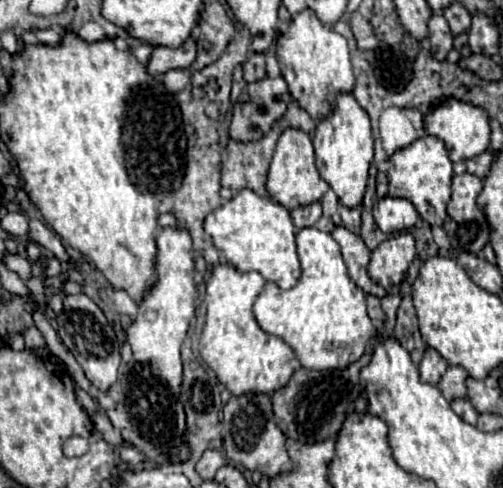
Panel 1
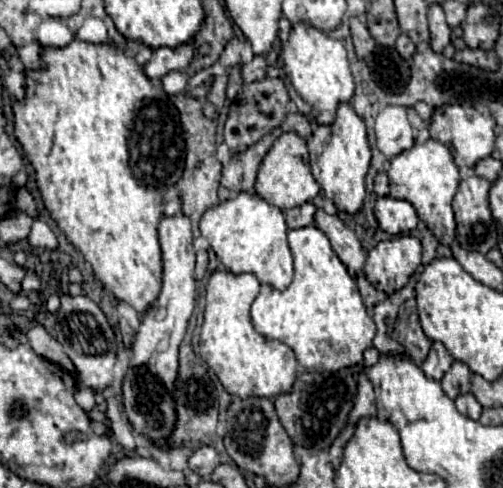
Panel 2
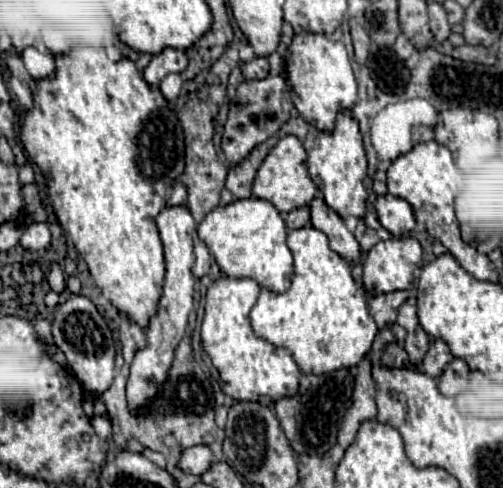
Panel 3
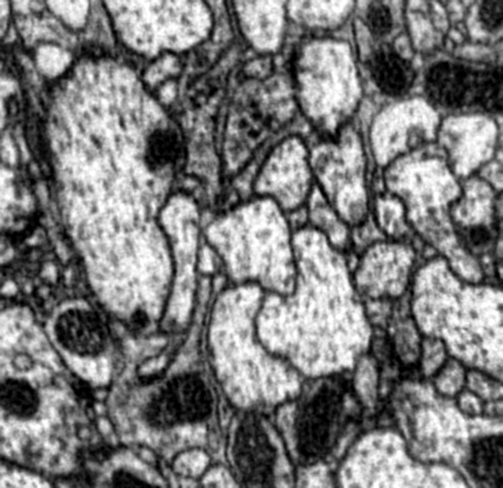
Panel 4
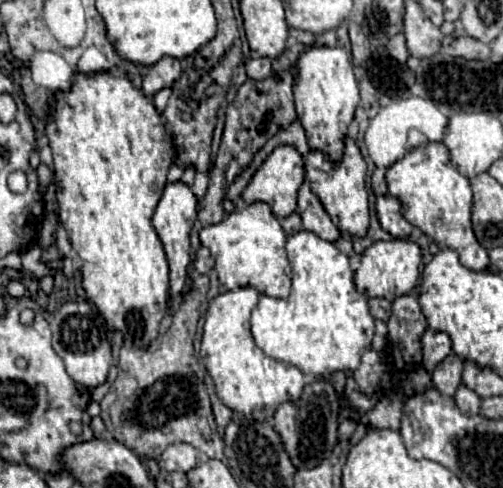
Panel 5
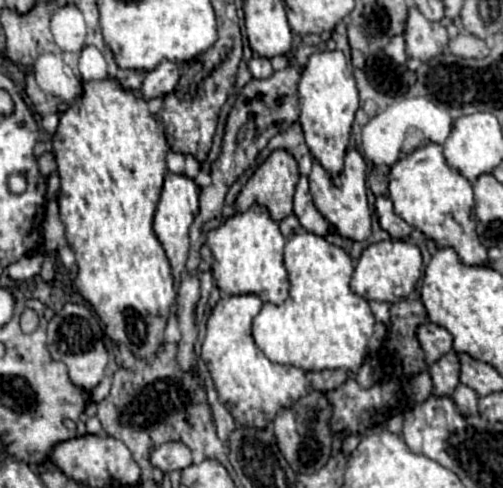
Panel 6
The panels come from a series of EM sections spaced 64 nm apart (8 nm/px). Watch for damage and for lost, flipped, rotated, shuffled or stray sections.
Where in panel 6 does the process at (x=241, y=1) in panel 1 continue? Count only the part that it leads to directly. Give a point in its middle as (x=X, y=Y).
(x=269, y=35)

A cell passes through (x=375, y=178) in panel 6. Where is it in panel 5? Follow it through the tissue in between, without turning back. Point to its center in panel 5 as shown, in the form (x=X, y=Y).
(x=380, y=187)

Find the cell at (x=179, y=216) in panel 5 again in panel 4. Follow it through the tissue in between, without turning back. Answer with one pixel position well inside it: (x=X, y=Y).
(x=180, y=220)

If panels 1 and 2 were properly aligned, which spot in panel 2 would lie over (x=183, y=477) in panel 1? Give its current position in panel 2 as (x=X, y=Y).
(x=183, y=473)

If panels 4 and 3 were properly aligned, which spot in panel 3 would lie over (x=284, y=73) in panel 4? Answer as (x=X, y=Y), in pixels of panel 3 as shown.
(x=281, y=75)

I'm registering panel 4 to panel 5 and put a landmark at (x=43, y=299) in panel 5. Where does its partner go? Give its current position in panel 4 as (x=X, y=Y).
(x=38, y=298)

